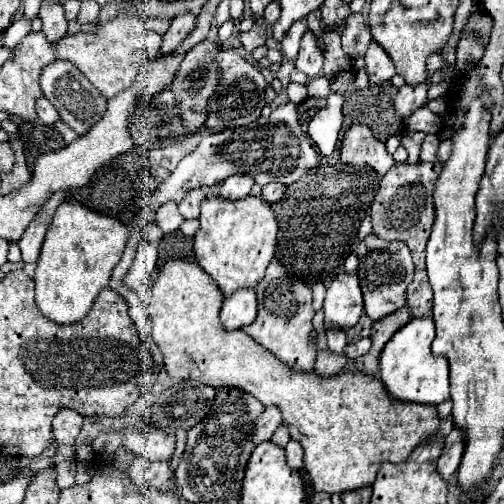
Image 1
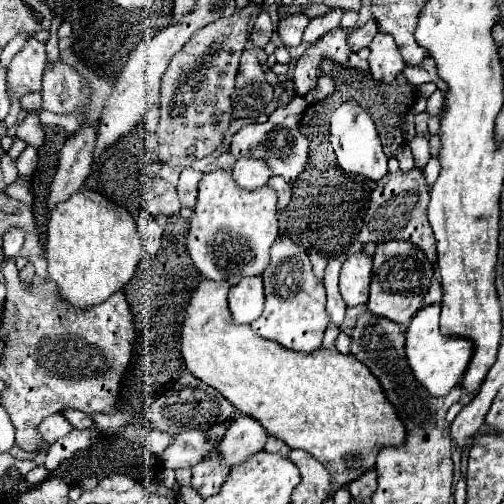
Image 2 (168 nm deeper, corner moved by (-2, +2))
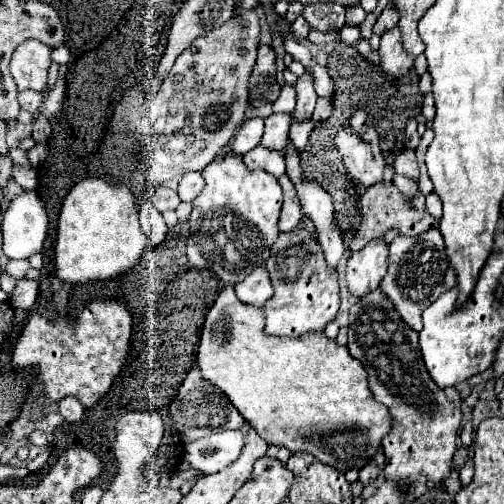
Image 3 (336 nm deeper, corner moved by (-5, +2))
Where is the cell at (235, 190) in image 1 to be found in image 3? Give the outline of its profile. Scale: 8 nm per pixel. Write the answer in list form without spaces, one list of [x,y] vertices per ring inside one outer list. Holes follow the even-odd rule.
[[[257,146],[251,152],[247,152],[243,156],[245,164],[249,164],[253,170],[261,168],[267,170],[269,174],[273,174],[275,178],[279,178],[281,174],[285,174],[285,156],[279,150],[271,150],[265,146]]]

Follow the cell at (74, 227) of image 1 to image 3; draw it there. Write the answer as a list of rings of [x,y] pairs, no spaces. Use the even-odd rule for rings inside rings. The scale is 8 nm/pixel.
[[[85,178],[65,196],[55,244],[57,276],[63,282],[113,278],[135,266],[145,246],[147,238],[139,226],[135,198],[127,186],[115,186],[101,178]]]

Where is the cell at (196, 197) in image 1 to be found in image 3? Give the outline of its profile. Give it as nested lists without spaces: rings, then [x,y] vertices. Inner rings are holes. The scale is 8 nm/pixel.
[[[187,172],[179,182],[179,198],[183,202],[193,202],[203,190],[201,172]]]

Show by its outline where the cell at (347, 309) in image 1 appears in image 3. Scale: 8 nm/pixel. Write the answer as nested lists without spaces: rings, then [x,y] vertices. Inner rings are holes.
[[[379,238],[369,242],[363,250],[353,252],[347,262],[347,286],[357,298],[373,292],[387,272],[389,244]]]

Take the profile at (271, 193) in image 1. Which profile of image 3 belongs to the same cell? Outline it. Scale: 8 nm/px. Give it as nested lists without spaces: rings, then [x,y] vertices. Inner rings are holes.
[[[283,174],[279,178],[279,184],[283,188],[283,198],[285,198],[283,210],[281,210],[281,218],[279,218],[279,230],[281,232],[289,232],[289,230],[295,230],[297,228],[299,220],[303,218],[303,214],[301,214],[299,198],[297,198],[297,192],[295,192],[291,180]]]

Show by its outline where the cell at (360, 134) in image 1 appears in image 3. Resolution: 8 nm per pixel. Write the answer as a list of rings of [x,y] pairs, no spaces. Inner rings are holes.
[[[341,128],[335,136],[335,146],[343,156],[349,174],[359,180],[365,188],[383,180],[385,158],[379,148],[379,136],[375,128],[365,128],[363,132],[347,132]]]

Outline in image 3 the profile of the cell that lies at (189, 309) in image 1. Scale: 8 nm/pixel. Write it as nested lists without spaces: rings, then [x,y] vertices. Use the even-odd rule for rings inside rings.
[[[225,286],[211,306],[201,332],[197,364],[201,376],[219,386],[235,408],[243,414],[249,426],[273,446],[285,446],[291,452],[309,452],[321,462],[337,470],[361,470],[369,458],[381,448],[381,438],[389,432],[391,418],[385,406],[373,400],[365,368],[355,360],[347,346],[329,340],[323,332],[309,332],[297,338],[269,336],[263,332],[265,314],[263,308],[245,306],[235,296],[233,286]]]

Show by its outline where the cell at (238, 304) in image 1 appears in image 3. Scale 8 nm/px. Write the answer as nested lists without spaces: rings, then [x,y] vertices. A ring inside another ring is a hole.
[[[259,266],[243,282],[237,282],[235,292],[243,304],[263,306],[273,296],[273,286],[271,286],[265,266]]]

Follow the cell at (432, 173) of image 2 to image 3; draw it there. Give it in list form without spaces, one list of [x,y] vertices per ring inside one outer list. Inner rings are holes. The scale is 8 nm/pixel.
[[[431,192],[431,194],[427,196],[427,212],[429,212],[437,222],[441,220],[441,214],[443,214],[443,210],[441,210],[441,200],[437,198],[435,192]]]

